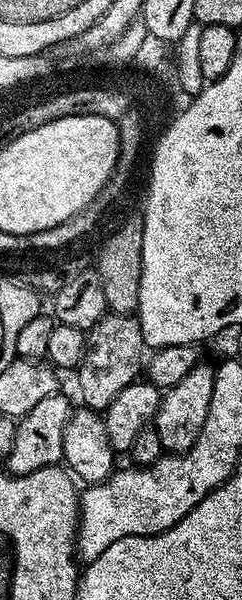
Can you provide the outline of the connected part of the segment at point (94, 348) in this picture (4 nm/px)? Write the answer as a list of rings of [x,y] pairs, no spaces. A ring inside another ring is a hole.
[[[105,314],[94,328],[86,331],[86,348],[79,366],[74,371],[80,398],[90,410],[105,411],[109,404],[131,382],[141,377],[146,362],[146,347],[139,317],[131,314]]]

